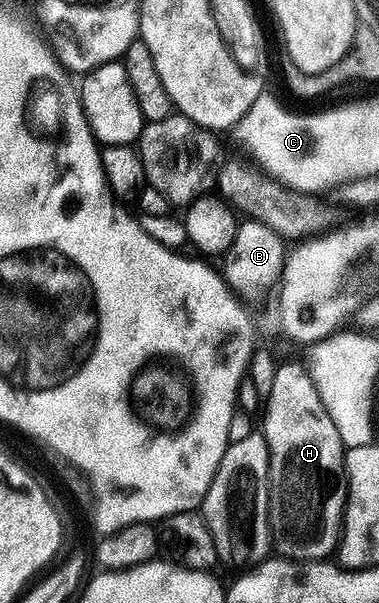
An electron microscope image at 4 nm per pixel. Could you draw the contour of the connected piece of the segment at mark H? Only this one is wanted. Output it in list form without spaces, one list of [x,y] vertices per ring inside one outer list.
[[[281,363],[274,374],[274,390],[266,397],[268,413],[264,416],[262,431],[268,443],[268,528],[272,531],[272,547],[280,558],[301,562],[320,562],[337,551],[344,527],[344,508],[348,505],[348,475],[344,473],[344,453],[346,451],[342,438],[338,434],[338,426],[330,422],[330,414],[326,414],[326,406],[322,406],[322,398],[318,398],[318,390],[308,377],[307,367],[300,364]]]

